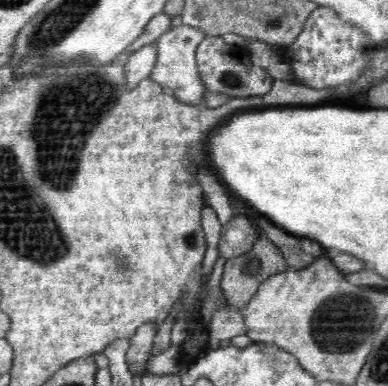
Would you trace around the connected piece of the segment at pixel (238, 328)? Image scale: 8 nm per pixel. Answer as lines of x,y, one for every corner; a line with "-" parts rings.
230,308
216,311
208,329
208,349
230,346
230,339
244,335
246,328
241,310

